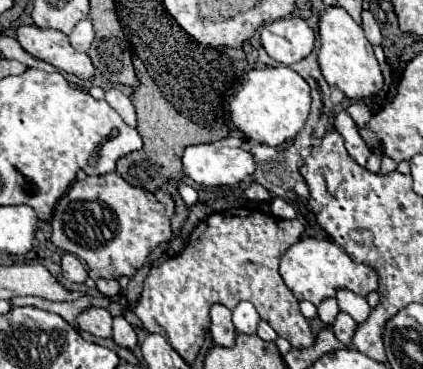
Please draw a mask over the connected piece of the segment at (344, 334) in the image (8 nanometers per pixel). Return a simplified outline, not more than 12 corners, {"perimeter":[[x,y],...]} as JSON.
{"perimeter":[[339,312],[333,332],[349,346],[357,326],[349,314]]}

